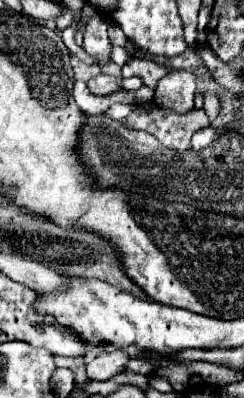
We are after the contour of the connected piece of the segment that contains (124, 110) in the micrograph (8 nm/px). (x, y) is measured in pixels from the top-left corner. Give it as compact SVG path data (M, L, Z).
M115 103L113 104L106 112L106 116L116 117L117 121L122 120L127 117L127 115L131 114L134 106L129 106L128 104Z

